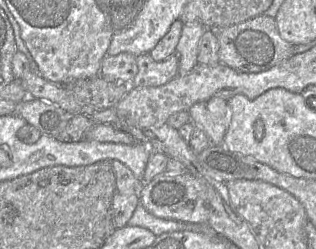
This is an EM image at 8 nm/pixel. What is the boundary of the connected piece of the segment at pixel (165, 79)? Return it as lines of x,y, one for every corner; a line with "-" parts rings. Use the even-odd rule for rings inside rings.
149,53
136,56
138,72
131,82
132,87
158,87
167,84
179,73
176,54
162,61
154,61

